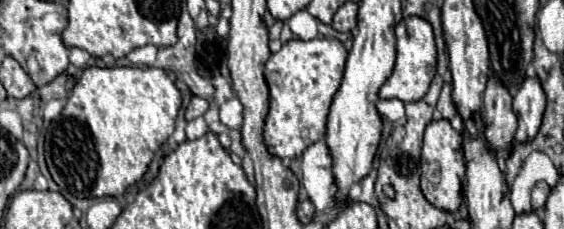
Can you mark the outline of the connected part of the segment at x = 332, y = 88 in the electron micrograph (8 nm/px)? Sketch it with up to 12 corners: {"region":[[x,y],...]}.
{"region":[[293,39],[265,63],[263,139],[301,157],[323,139],[347,51]]}

